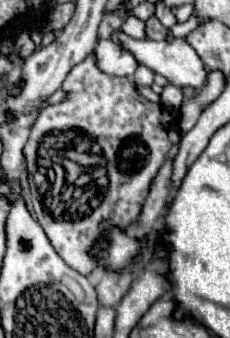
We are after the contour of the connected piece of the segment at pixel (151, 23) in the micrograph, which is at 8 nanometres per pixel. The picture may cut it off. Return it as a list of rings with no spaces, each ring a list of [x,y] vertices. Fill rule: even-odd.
[[[149,17],[147,21],[145,21],[145,35],[147,35],[147,39],[165,39],[167,37],[167,29],[159,23],[159,19],[157,17]]]

